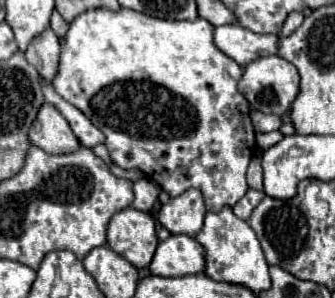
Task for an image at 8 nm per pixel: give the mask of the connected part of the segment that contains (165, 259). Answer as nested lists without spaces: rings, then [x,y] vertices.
[[[170,235],[166,241],[160,241],[148,269],[160,277],[184,277],[202,273],[204,267],[204,247],[194,237]]]

